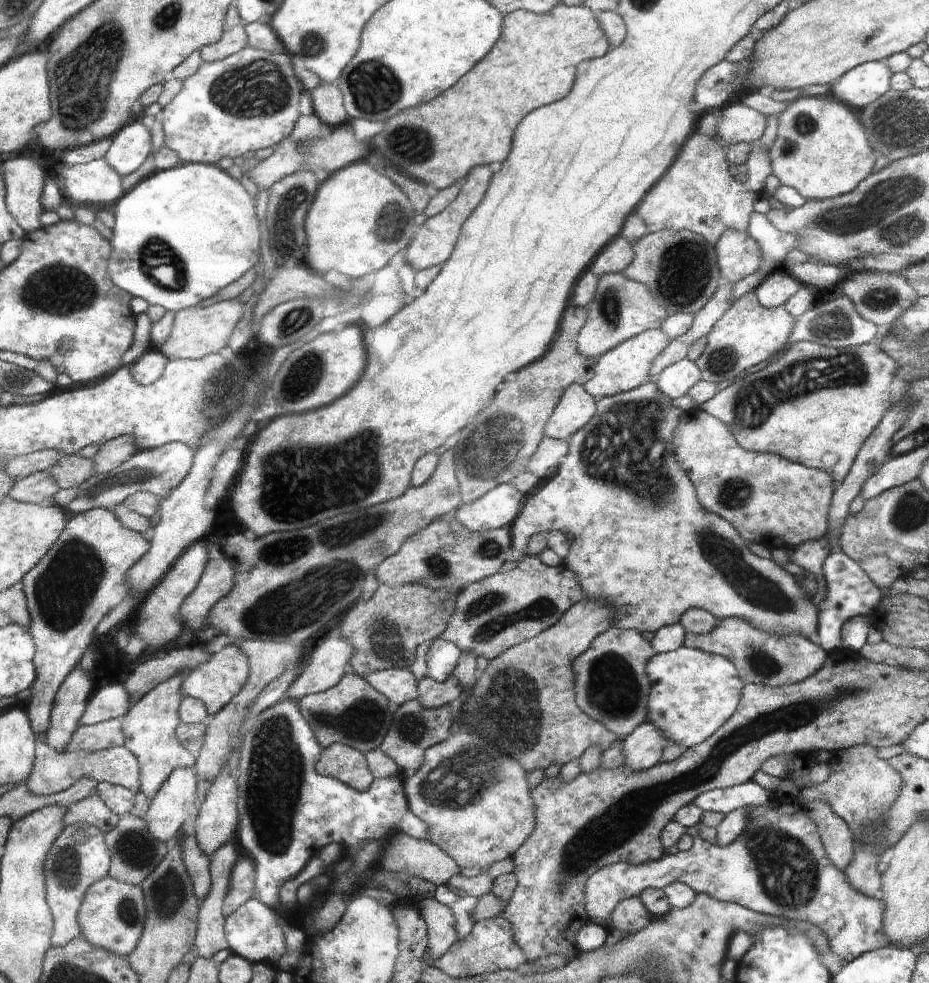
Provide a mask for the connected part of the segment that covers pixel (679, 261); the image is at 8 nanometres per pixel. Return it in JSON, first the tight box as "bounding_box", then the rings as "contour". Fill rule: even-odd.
{"bounding_box":[622,229,724,314],"contour":[[[664,229],[648,232],[633,242],[633,250],[634,256],[622,273],[630,280],[646,284],[655,300],[669,314],[698,313],[724,283],[718,270],[716,246],[690,230]]]}

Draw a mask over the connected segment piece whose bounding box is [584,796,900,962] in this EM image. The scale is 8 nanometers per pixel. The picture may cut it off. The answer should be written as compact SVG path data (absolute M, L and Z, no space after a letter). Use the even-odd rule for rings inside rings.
M772 796L770 806L752 806L748 828L744 828L743 835L739 839L725 847L710 844L702 836L698 836L698 826L702 825L699 823L687 830L693 840L690 850L670 851L660 860L640 864L640 866L616 862L616 864L604 866L598 872L594 872L586 882L587 887L584 888L584 902L586 902L589 918L608 929L610 916L622 899L640 898L640 895L648 888L664 890L670 884L679 882L687 884L696 893L708 894L722 902L736 903L763 915L774 916L774 918L778 916L778 918L792 920L792 922L810 922L810 924L818 926L828 936L830 950L846 962L850 962L866 952L880 950L880 948L900 949L900 946L894 946L888 940L888 936L884 934L884 920L882 920L884 918L884 902L882 902L882 898L879 894L868 896L868 894L852 888L847 874L840 872L840 868L836 868L828 860L823 841L820 840L819 832L816 830L816 824L814 824L814 820L810 820L804 814L800 808L799 800L792 800L790 796L784 796L782 800L778 800Z

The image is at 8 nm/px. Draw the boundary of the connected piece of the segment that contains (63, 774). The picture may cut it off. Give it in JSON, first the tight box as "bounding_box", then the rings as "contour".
{"bounding_box":[28,739,142,796],"contour":[[[38,739],[38,755],[36,759],[35,771],[28,780],[30,792],[36,796],[52,796],[68,790],[73,784],[82,778],[98,778],[98,780],[111,782],[116,785],[122,785],[133,790],[135,793],[142,790],[142,764],[135,752],[132,752],[127,746],[118,746],[102,750],[102,752],[88,752],[79,750],[61,753],[51,750],[48,747],[47,740]]]}

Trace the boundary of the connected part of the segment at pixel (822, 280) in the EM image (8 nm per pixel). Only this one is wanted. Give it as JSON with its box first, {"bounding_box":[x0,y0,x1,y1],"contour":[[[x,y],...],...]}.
{"bounding_box":[780,261,845,290],"contour":[[[806,261],[802,264],[794,264],[794,266],[782,266],[780,269],[786,270],[799,282],[804,282],[808,286],[818,286],[820,290],[831,290],[834,284],[838,284],[842,278],[845,278],[842,268],[838,265],[822,262]]]}

